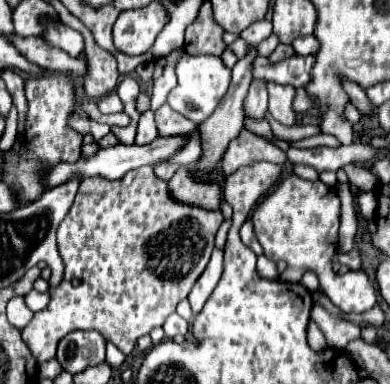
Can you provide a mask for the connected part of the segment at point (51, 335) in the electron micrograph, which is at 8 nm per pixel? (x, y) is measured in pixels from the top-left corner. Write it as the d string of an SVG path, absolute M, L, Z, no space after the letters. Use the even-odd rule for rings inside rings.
M141 166L137 170L131 170L129 174L119 178L117 182L81 182L79 184L79 192L75 196L75 202L73 202L69 214L63 218L63 222L57 228L57 246L59 246L61 260L65 264L63 280L59 282L57 288L49 290L51 292L51 300L49 300L47 308L41 310L41 312L35 312L33 320L23 330L23 340L33 350L33 356L37 358L37 362L41 364L45 360L55 358L55 350L57 350L59 340L65 334L75 332L75 330L97 330L97 332L101 332L101 336L105 340L111 340L121 352L131 354L131 350L135 348L137 338L143 336L143 334L149 334L155 326L161 326L165 322L165 318L175 312L177 304L183 298L187 298L187 294L191 292L193 284L197 282L197 278L203 274L205 266L209 264L209 258L211 258L211 252L213 252L213 246L215 246L215 234L217 234L221 222L223 222L223 214L219 210L201 210L201 208L195 208L195 206L181 206L179 202L173 202L169 198L169 194L167 194L167 182L163 182L163 180L159 180L155 176L153 166ZM71 278L79 278L81 284L79 286L71 286Z

